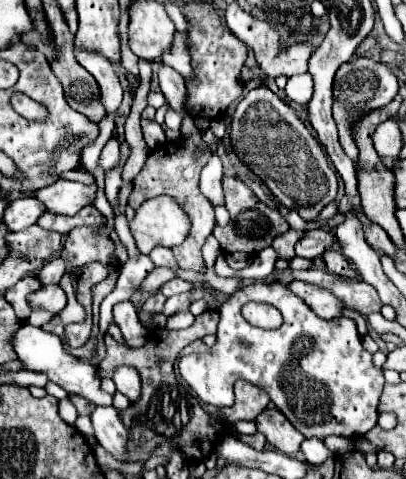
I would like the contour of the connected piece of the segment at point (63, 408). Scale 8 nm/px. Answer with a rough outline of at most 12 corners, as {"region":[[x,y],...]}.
{"region":[[69,398],[59,402],[59,416],[75,426],[77,410]]}

